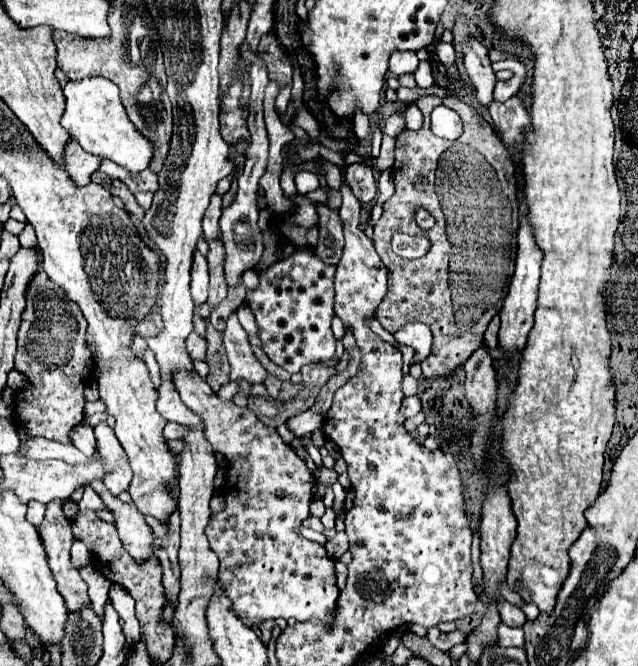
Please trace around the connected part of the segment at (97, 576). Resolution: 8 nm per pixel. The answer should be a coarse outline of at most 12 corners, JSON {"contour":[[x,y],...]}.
{"contour":[[93,566],[79,573],[89,586],[91,604],[103,622],[111,582]]}

